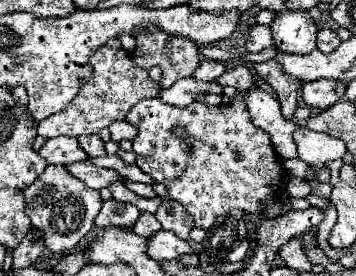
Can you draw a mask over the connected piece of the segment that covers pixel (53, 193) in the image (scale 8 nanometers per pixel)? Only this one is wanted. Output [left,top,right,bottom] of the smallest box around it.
[25,165,101,253]

